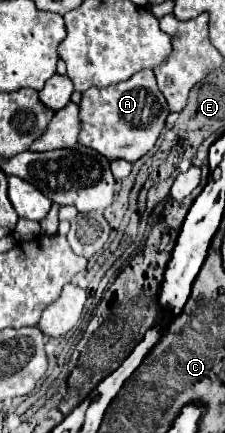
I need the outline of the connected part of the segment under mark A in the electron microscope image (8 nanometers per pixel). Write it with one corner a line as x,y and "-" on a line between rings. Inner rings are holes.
142,69
128,81
120,81
104,89
92,87
82,93
78,143
98,151
110,161
126,159
134,163
156,145
168,113
168,103
156,85
154,73
150,69

